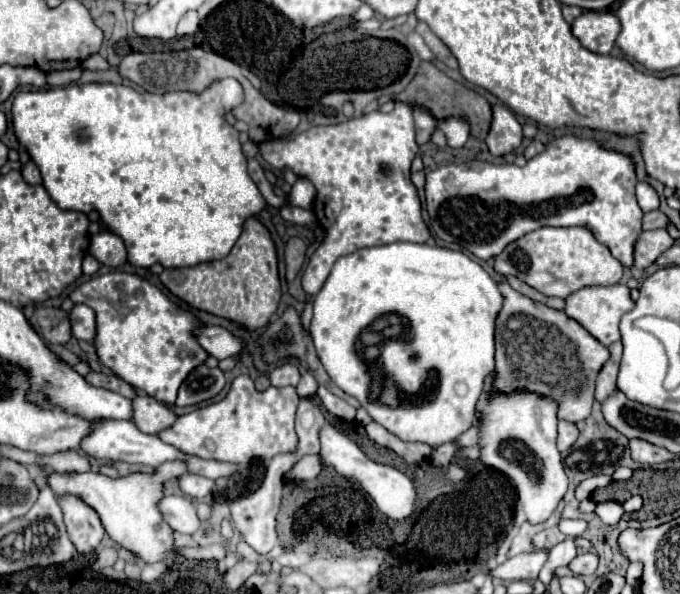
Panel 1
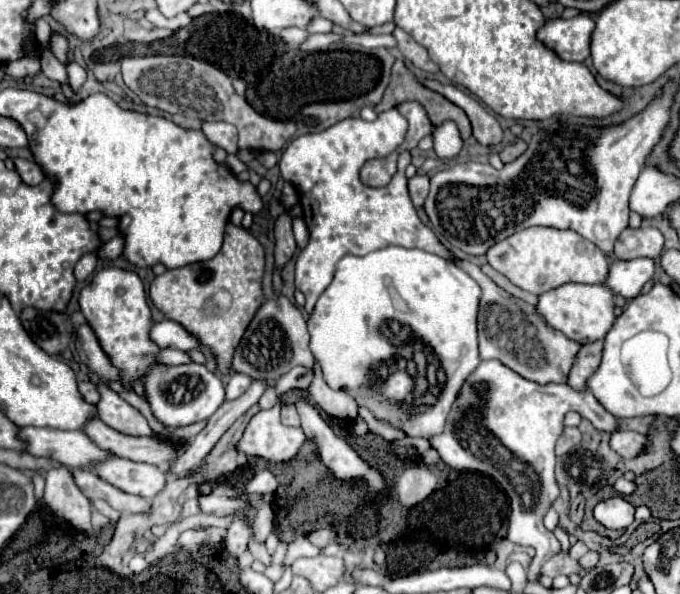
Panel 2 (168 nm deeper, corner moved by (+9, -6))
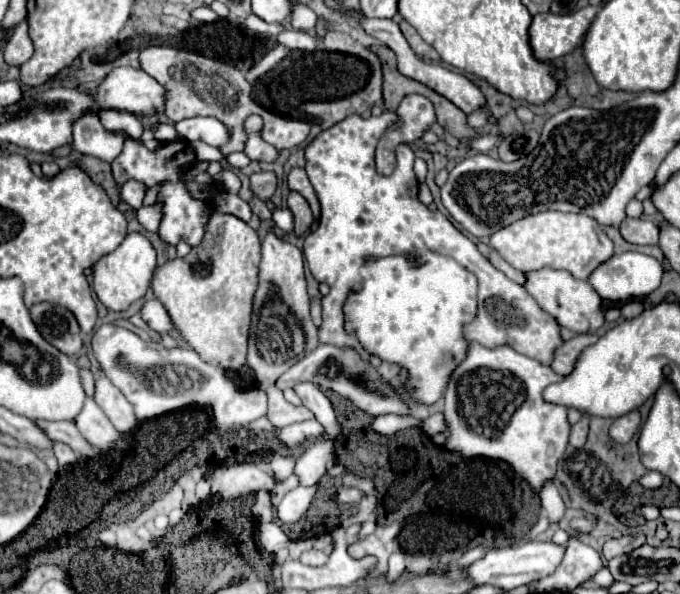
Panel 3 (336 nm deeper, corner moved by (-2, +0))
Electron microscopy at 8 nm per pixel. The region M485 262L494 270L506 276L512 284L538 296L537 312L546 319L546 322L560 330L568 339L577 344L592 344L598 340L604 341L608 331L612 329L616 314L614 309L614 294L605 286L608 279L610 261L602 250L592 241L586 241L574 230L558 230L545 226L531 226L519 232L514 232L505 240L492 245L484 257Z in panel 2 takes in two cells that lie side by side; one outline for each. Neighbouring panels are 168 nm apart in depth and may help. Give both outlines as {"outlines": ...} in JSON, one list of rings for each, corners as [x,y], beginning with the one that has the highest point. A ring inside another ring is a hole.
{"outlines":[[[[531,226],[514,232],[512,236],[492,245],[484,260],[512,284],[538,297],[562,284],[605,284],[610,268],[608,257],[592,241],[586,241],[574,230],[545,226]]],[[[562,284],[558,288],[541,293],[535,308],[552,328],[560,330],[568,339],[575,340],[580,345],[592,344],[598,340],[604,341],[614,325],[617,317],[614,314],[614,296],[605,284]]]]}

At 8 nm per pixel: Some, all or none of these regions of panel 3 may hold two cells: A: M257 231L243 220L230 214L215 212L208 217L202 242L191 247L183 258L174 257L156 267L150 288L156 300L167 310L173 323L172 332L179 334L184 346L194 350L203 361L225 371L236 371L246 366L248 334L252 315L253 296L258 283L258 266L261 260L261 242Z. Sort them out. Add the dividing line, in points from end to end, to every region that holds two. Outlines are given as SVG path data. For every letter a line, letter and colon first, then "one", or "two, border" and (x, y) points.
A: one

